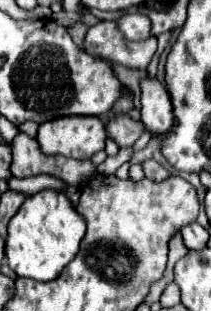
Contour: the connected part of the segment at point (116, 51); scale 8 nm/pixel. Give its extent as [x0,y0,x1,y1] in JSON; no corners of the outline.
[82,22,156,70]

